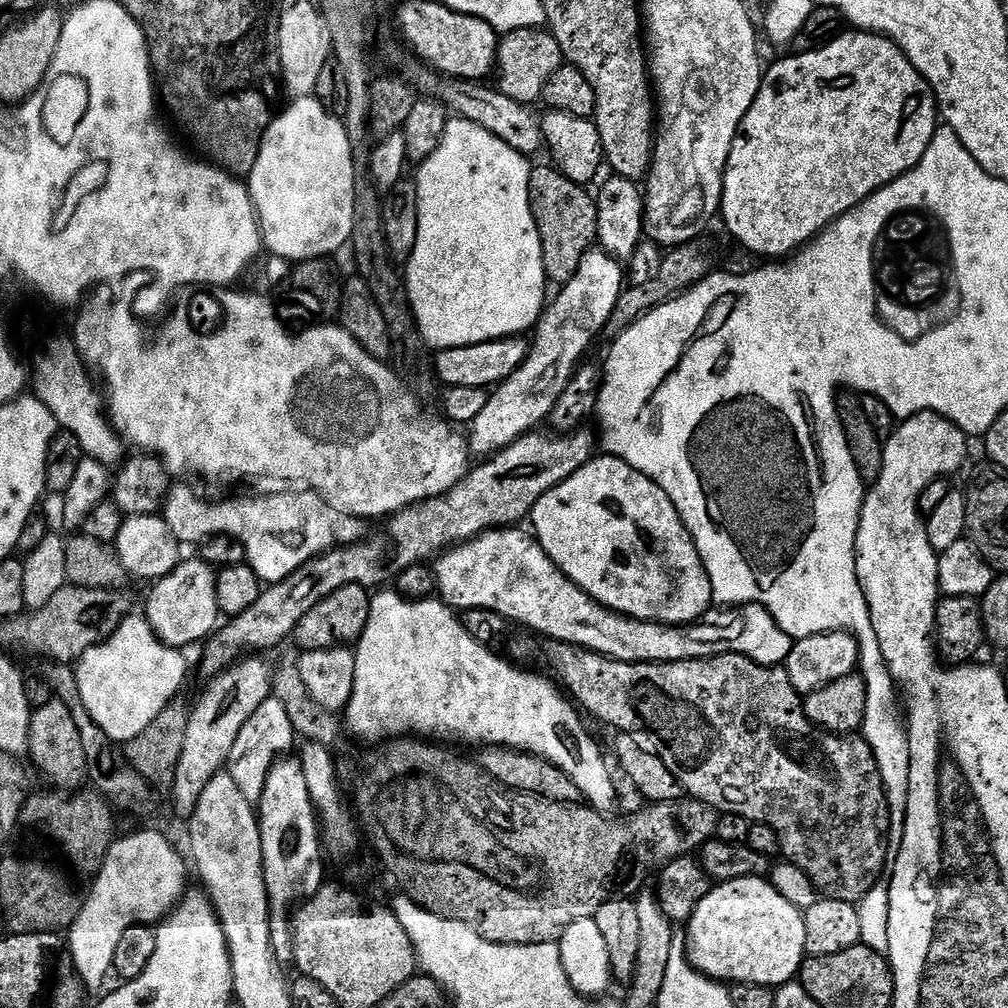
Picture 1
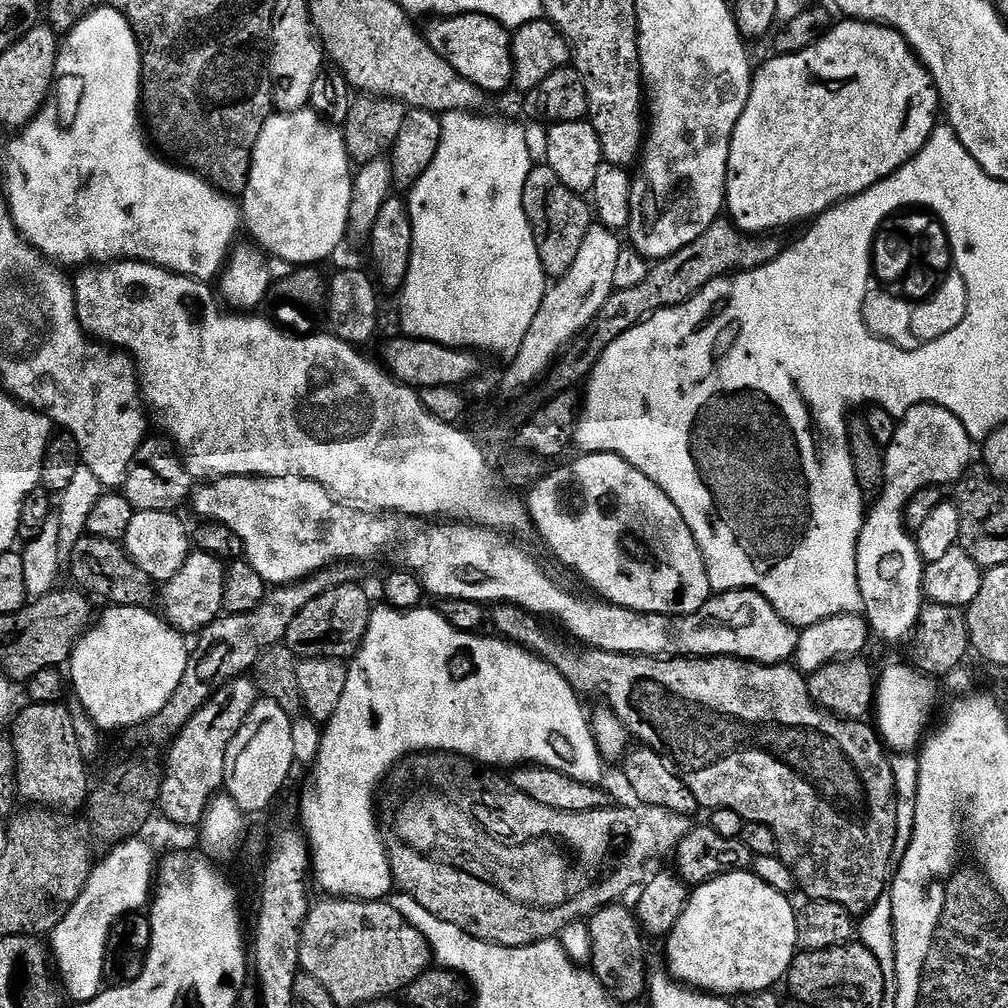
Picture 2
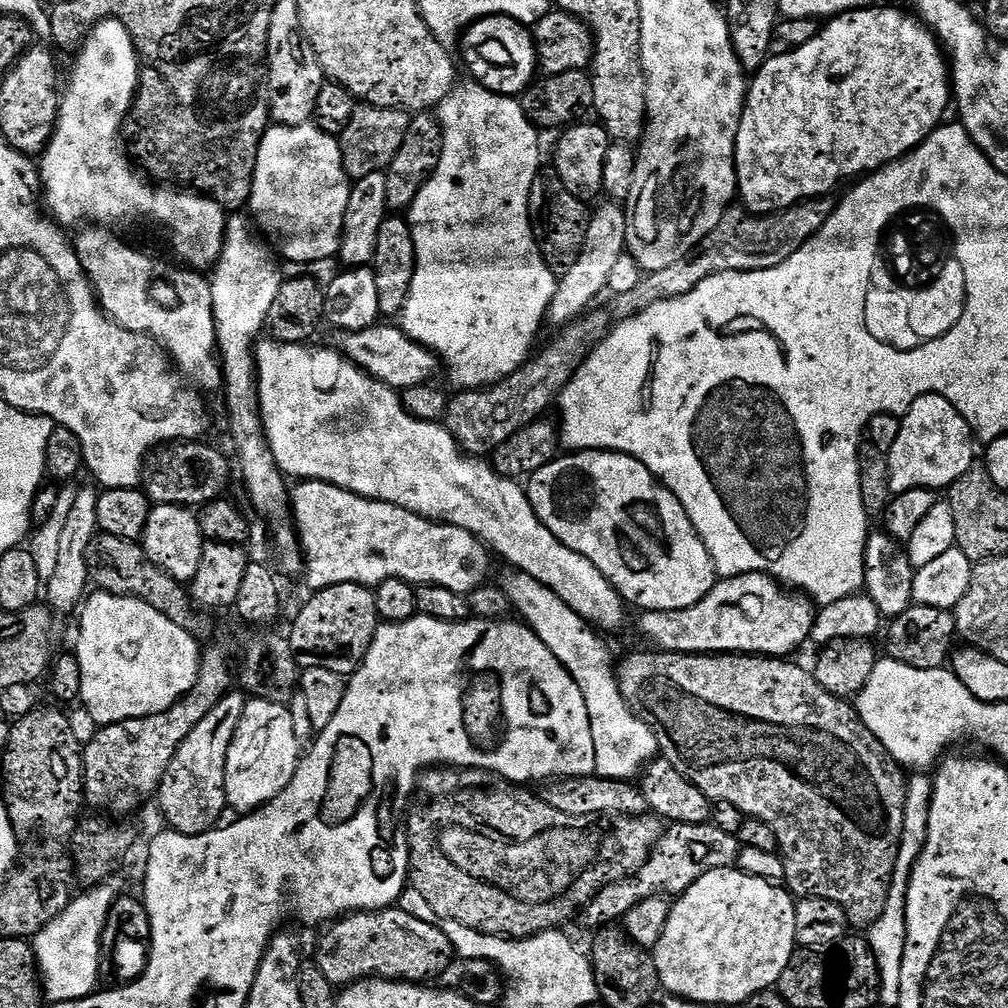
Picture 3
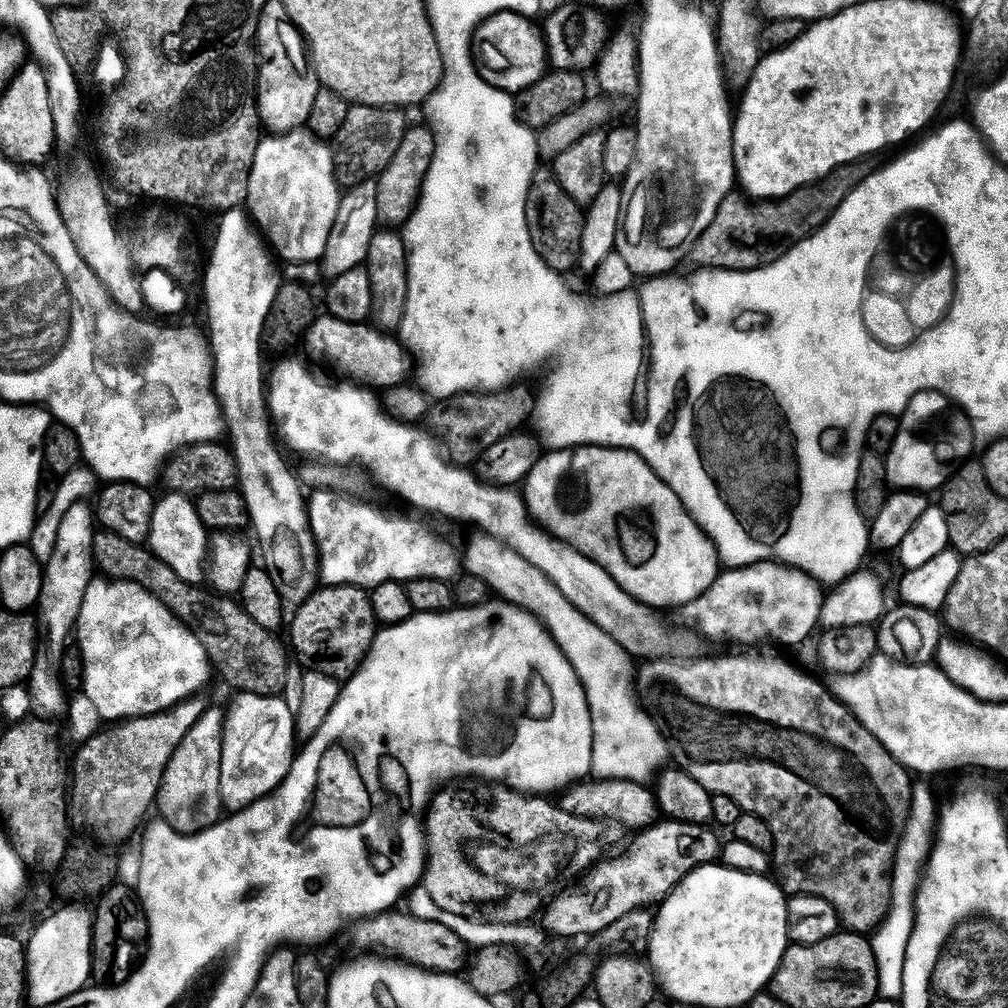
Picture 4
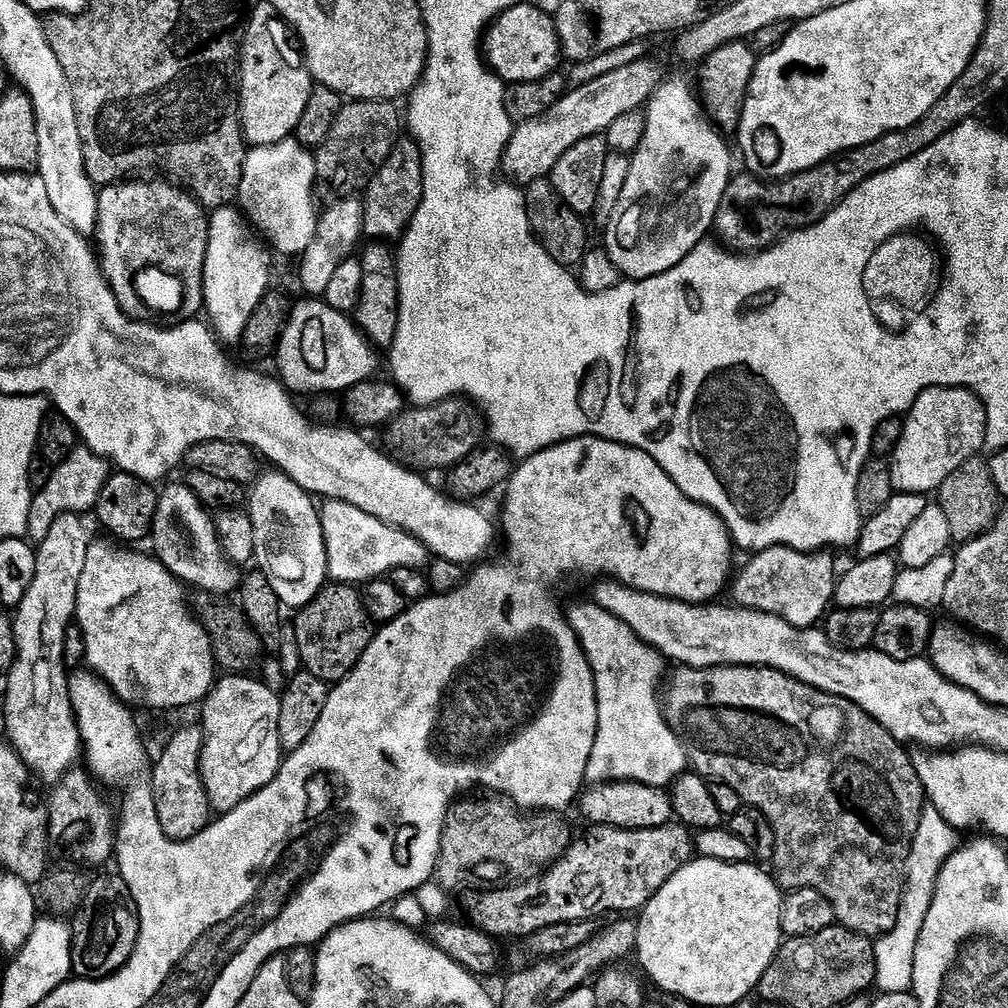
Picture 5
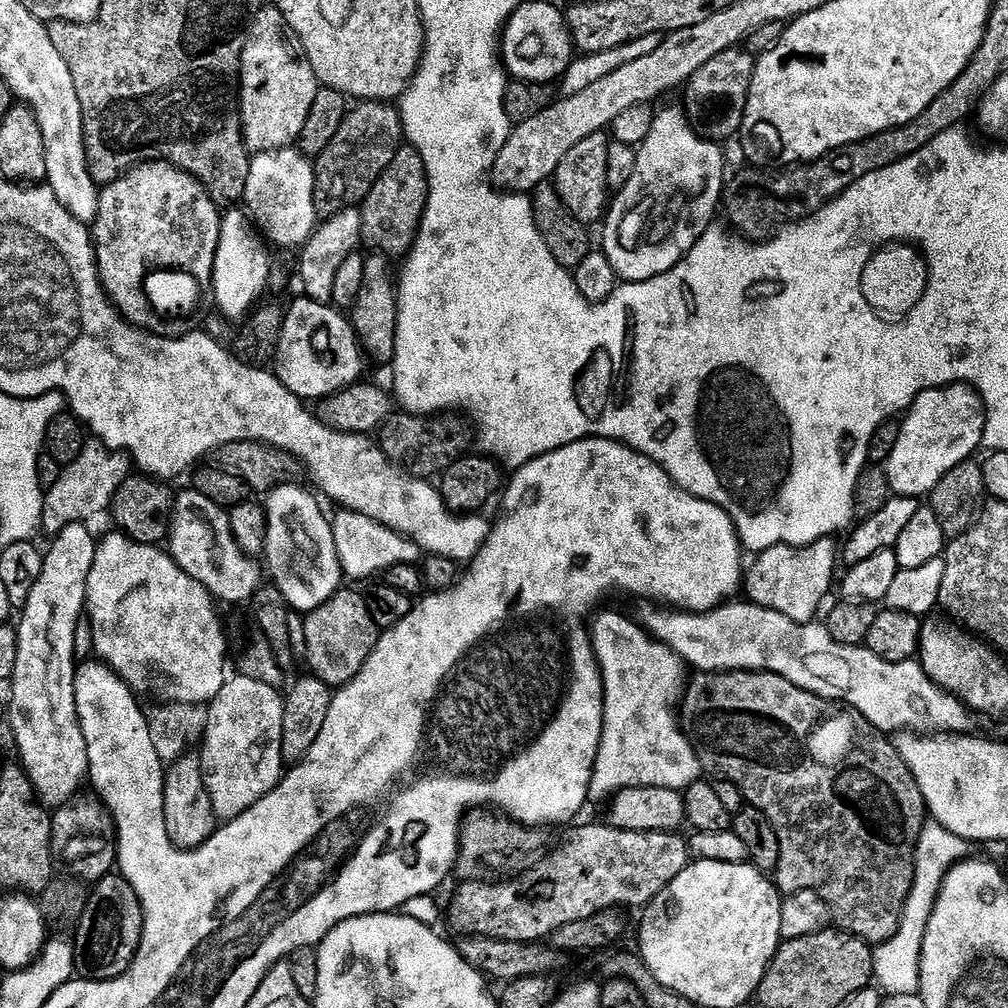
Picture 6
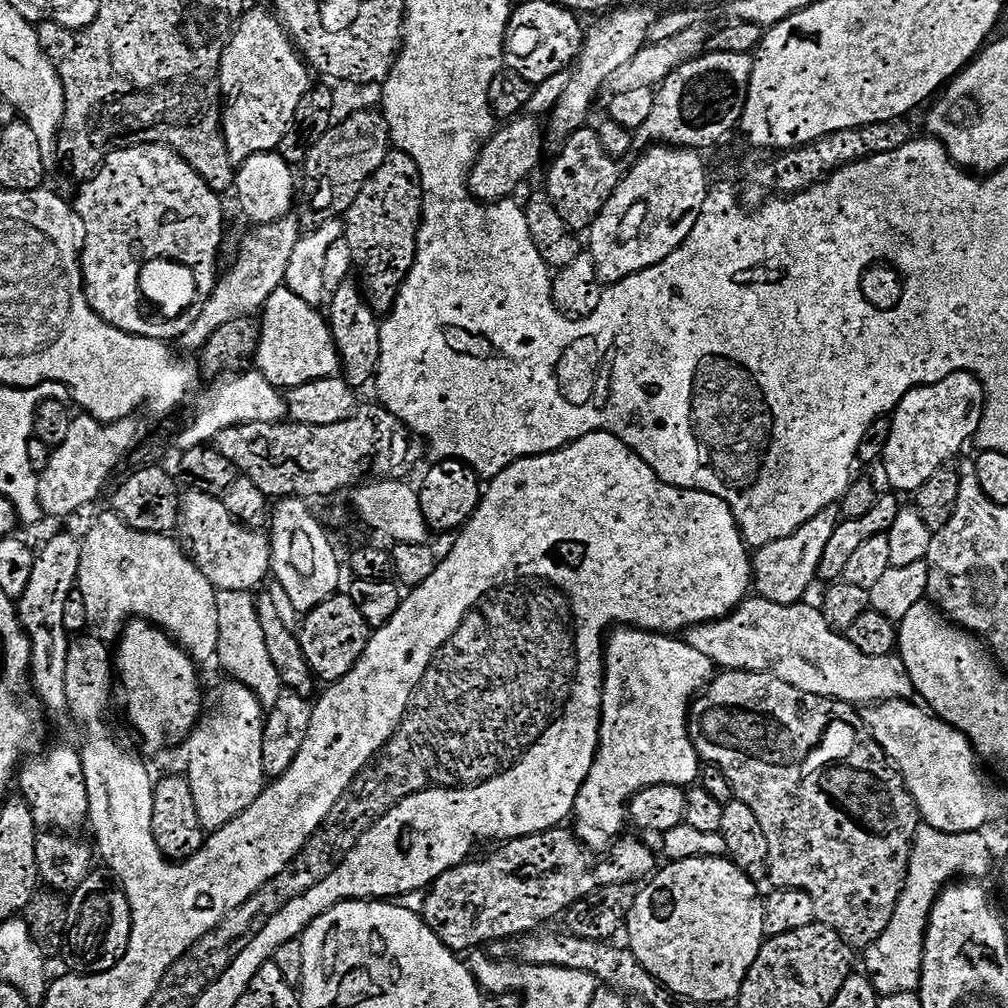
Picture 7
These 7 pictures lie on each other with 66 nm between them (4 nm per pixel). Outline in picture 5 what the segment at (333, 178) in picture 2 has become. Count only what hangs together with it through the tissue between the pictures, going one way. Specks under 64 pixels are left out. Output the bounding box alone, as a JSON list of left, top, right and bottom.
[238,138,321,258]

